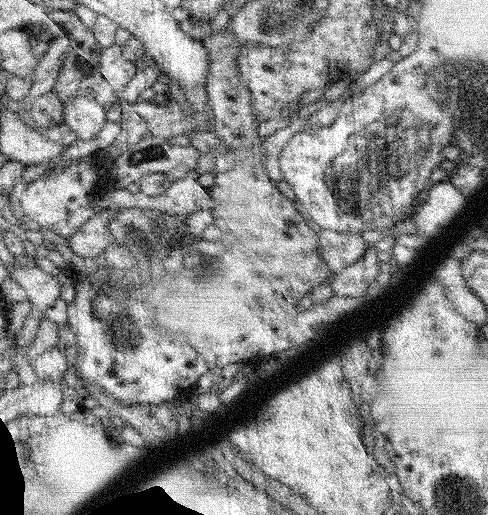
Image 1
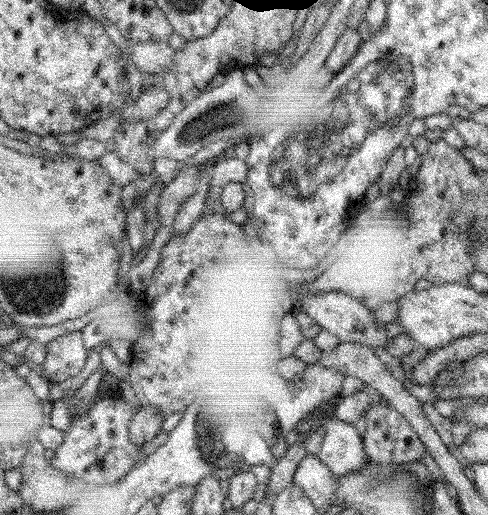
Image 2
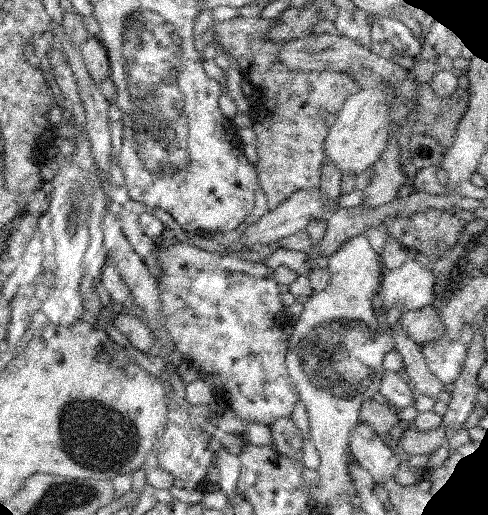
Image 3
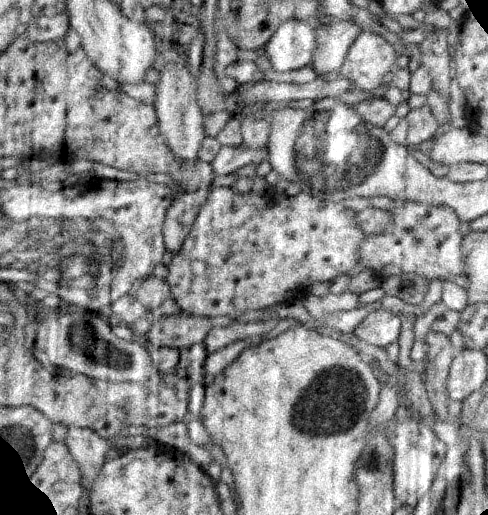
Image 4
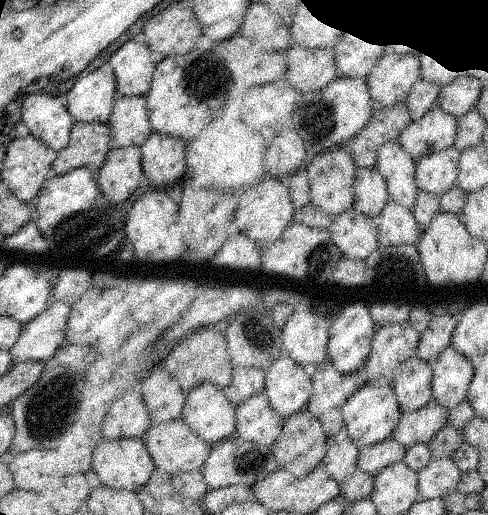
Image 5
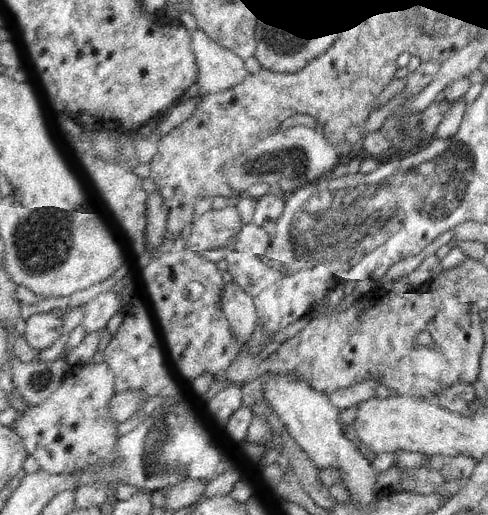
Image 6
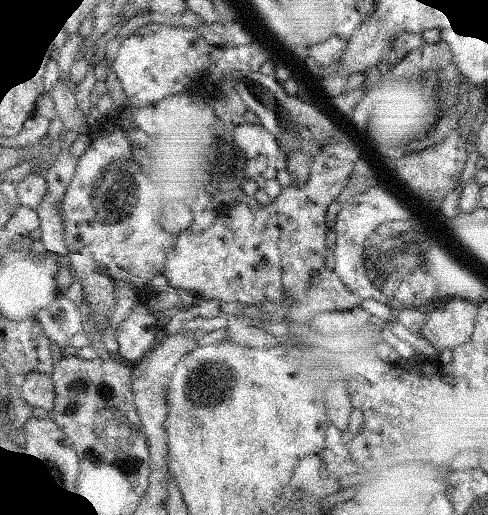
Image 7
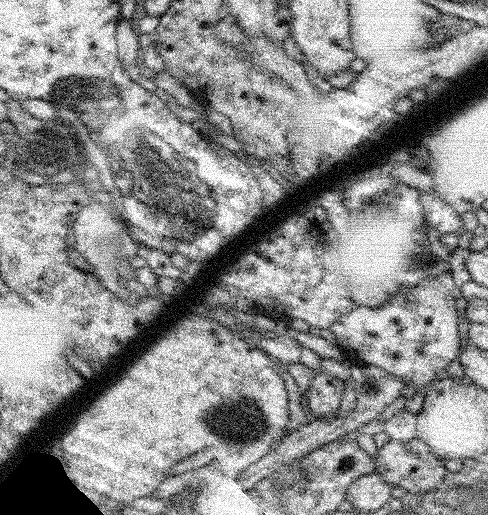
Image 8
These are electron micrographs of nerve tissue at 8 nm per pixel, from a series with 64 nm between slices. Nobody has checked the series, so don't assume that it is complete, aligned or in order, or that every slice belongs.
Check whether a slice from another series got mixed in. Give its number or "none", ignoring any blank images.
5

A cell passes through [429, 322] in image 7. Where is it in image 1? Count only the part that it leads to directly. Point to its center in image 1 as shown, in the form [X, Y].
[443, 212]

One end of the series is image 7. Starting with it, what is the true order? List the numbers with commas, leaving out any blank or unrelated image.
7, 1, 8, 6, 4, 2, 3

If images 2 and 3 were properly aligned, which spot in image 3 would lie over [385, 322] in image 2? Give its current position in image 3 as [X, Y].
[340, 175]

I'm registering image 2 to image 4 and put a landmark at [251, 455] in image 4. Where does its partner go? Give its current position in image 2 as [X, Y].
[39, 181]

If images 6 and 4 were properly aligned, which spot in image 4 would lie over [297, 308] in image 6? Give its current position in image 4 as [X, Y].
[128, 192]

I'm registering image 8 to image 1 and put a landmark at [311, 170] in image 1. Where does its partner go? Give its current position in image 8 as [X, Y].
[231, 204]

